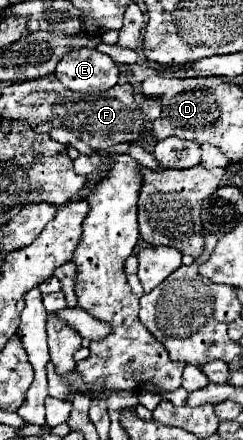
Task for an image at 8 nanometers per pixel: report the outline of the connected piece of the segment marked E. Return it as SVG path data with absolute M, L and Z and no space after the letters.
M72 50L56 66L56 78L74 92L92 94L110 90L118 82L118 68L98 50Z

